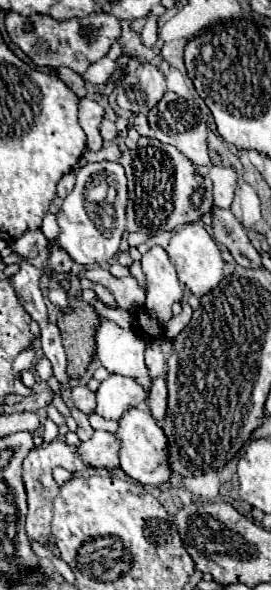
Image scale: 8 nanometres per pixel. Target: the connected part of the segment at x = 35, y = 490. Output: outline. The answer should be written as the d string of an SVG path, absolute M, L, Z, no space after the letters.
M51 441L47 445L35 447L29 451L29 455L25 457L23 465L21 465L21 475L23 475L23 483L25 483L25 491L27 491L27 519L25 519L25 531L29 539L37 539L41 543L47 545L47 535L51 533L51 517L53 517L53 499L59 493L55 479L51 477L51 469L53 467L65 467L71 473L77 471L87 471L87 467L77 459L77 449L61 443L61 441Z

